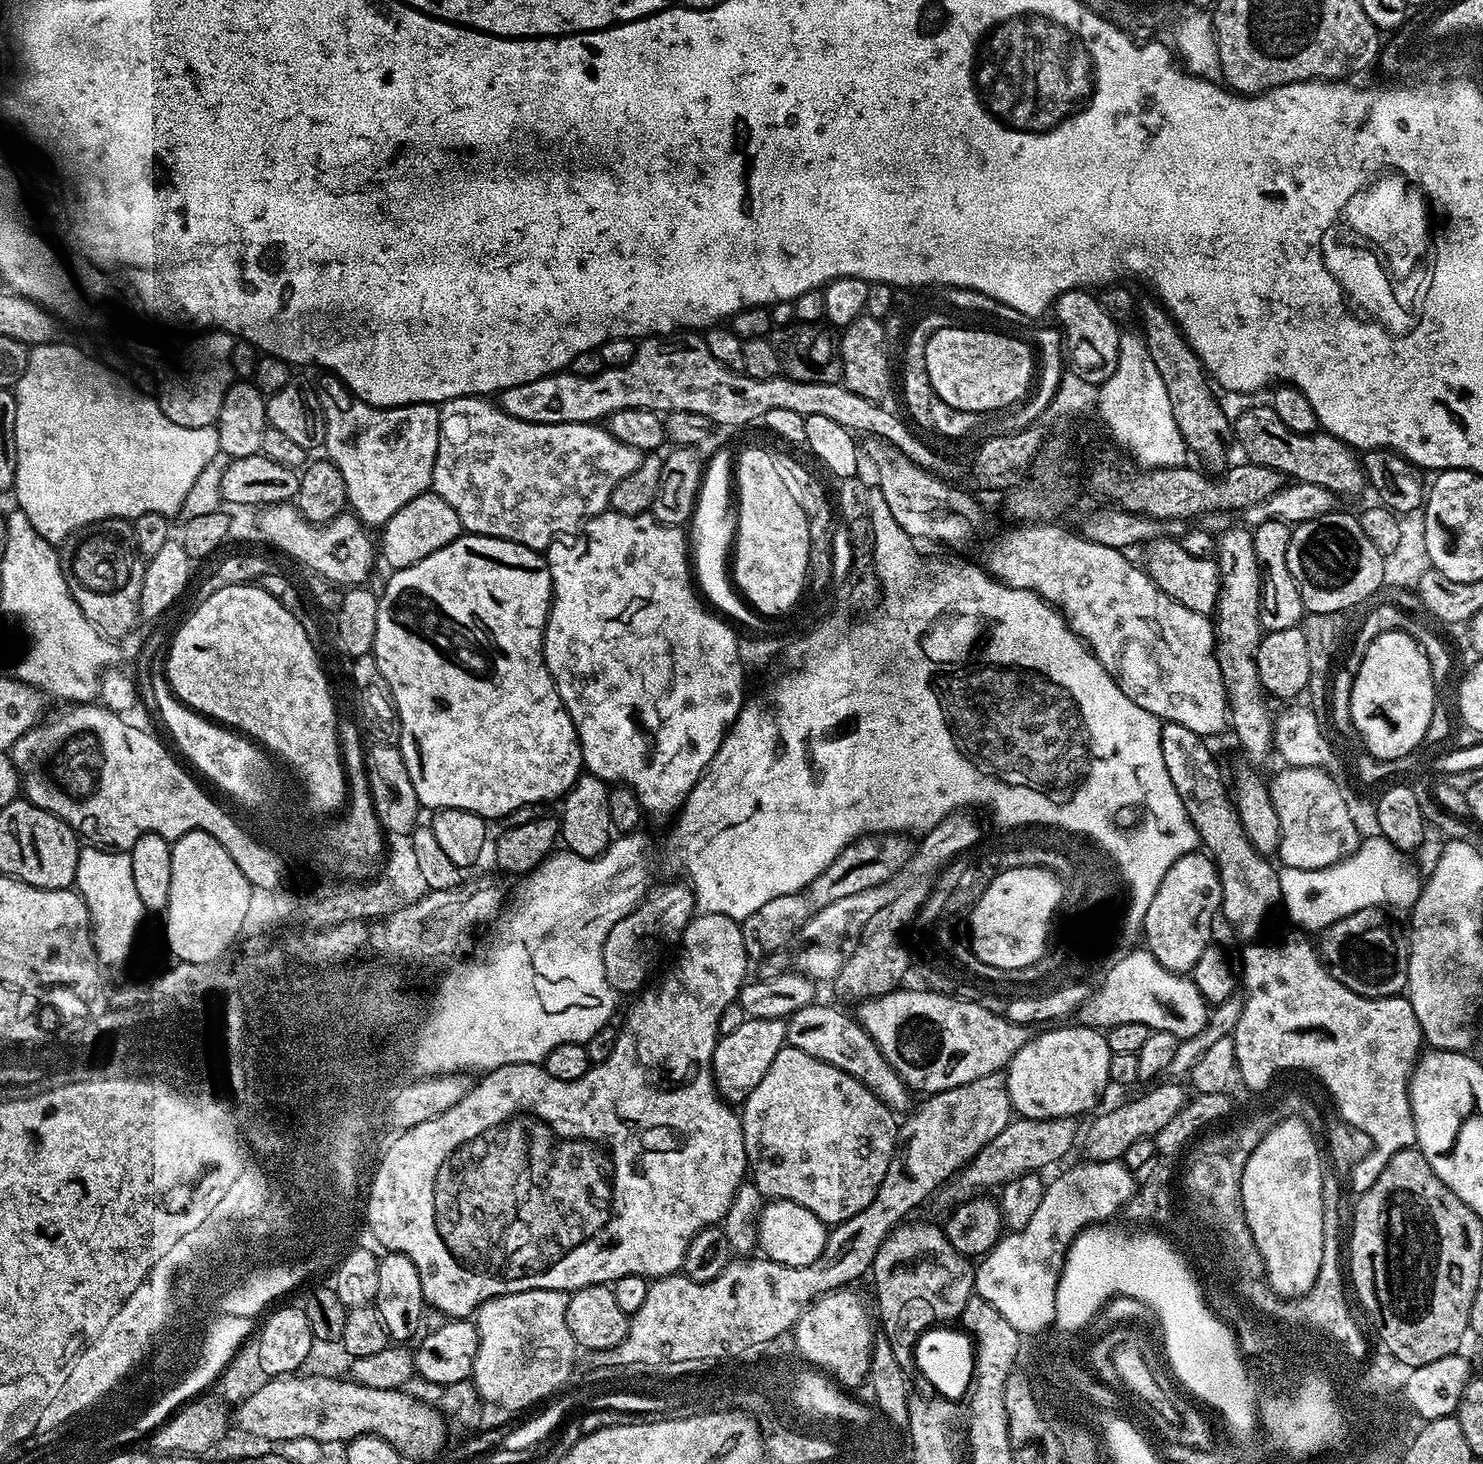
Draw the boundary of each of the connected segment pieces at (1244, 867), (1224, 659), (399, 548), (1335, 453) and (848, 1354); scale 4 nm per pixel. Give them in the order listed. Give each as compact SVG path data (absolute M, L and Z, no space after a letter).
M1165 721L1160 729L1163 761L1170 780L1194 823L1201 845L1212 856L1219 870L1223 896L1221 917L1231 924L1242 940L1254 940L1263 928L1272 908L1281 903L1279 871L1272 862L1256 852L1245 831L1235 801L1224 784L1222 772L1207 745L1207 739L1177 723Z
M1244 526L1219 533L1216 540L1216 561L1220 572L1220 592L1214 609L1216 657L1222 670L1229 702L1229 719L1234 734L1249 763L1260 765L1274 746L1275 725L1266 706L1266 694L1258 676L1258 647L1264 637L1260 625L1260 567L1254 554L1252 532Z
M431 490L418 494L418 498L410 498L410 502L394 514L394 518L385 522L381 532L384 533L380 540L378 536L378 552L384 555L385 562L392 570L414 566L422 562L422 558L430 558L430 554L450 546L450 542L462 535L458 514L454 514L454 509Z
M1270 404L1244 411L1233 421L1232 432L1249 463L1270 466L1297 483L1322 486L1336 496L1356 496L1367 489L1364 469L1350 446L1325 432L1300 435L1290 431Z
M851 1287L837 1288L834 1292L827 1292L824 1296L819 1296L814 1303L802 1313L796 1320L794 1329L795 1351L799 1359L807 1361L815 1368L827 1373L835 1380L841 1388L845 1390L856 1390L859 1384L863 1385L868 1379L868 1367L872 1361L872 1346L874 1335L872 1336L872 1322L874 1326L874 1316L868 1313L868 1308L864 1305L864 1300L858 1293L852 1292Z

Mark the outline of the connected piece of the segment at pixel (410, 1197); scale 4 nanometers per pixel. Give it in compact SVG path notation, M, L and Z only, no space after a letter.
M706 912L693 915L691 922L684 928L680 937L679 952L680 957L677 958L676 965L665 974L664 981L657 988L649 987L647 990L639 993L638 999L640 1001L629 1010L624 1024L621 1023L619 1025L618 1042L614 1042L614 1051L610 1053L610 1058L606 1058L606 1062L592 1065L586 1074L582 1074L582 1078L578 1078L574 1082L558 1082L558 1078L550 1078L550 1074L546 1074L546 1070L540 1064L507 1064L501 1068L491 1069L483 1073L479 1077L480 1080L477 1079L473 1083L471 1090L466 1094L466 1098L462 1098L462 1102L458 1102L458 1106L450 1106L450 1110L446 1110L446 1114L438 1114L438 1118L430 1118L430 1122L422 1122L413 1128L403 1129L397 1135L400 1137L385 1150L384 1157L381 1158L380 1165L377 1166L376 1173L372 1176L372 1185L369 1186L368 1193L366 1193L369 1233L374 1237L374 1240L376 1236L377 1242L384 1247L384 1250L402 1254L406 1258L410 1258L410 1262L414 1262L414 1266L418 1270L418 1278L422 1282L424 1299L431 1307L433 1304L441 1312L441 1317L468 1318L475 1313L481 1304L484 1304L490 1298L501 1296L502 1294L514 1294L515 1292L530 1290L531 1288L545 1288L546 1290L558 1290L559 1292L571 1294L579 1290L579 1288L585 1288L586 1286L594 1286L595 1284L611 1285L612 1281L618 1278L626 1278L627 1276L659 1278L679 1273L684 1267L686 1246L691 1243L691 1240L707 1226L719 1225L723 1221L731 1208L731 1202L739 1188L739 1184L746 1180L746 1173L749 1171L748 1158L744 1146L744 1121L741 1113L716 1091L716 1080L712 1076L712 1055L716 1049L716 1041L721 1037L720 1019L722 1018L722 1010L726 1010L726 1006L730 1006L737 999L740 988L746 983L746 977L748 976L746 974L750 972L750 964L748 968L748 963L750 963L749 956L743 946L741 921L731 920L726 914L710 914Z

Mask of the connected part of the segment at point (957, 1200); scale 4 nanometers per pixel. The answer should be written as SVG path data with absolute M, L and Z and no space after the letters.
M1070 1116L1045 1120L1013 1119L1006 1126L1006 1130L1002 1130L1002 1134L994 1138L994 1142L986 1142L979 1154L935 1193L934 1200L945 1210L951 1210L957 1204L963 1204L964 1201L988 1190L984 1188L996 1190L1010 1180L1019 1180L1022 1176L1039 1173L1042 1166L1069 1155L1068 1151L1076 1144L1076 1124L1077 1121Z

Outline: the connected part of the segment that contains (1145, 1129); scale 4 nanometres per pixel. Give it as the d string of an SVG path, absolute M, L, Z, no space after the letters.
M1170 1082L1170 1083L1174 1084L1157 1083L1155 1086L1152 1086L1152 1087L1157 1086L1157 1088L1152 1088L1149 1090L1149 1092L1142 1093L1141 1096L1136 1097L1134 1100L1130 1101L1129 1104L1120 1104L1117 1106L1117 1108L1112 1108L1109 1110L1109 1112L1102 1113L1101 1116L1098 1117L1097 1120L1093 1122L1092 1129L1090 1129L1088 1132L1088 1155L1086 1155L1087 1159L1089 1161L1096 1161L1098 1163L1110 1162L1111 1160L1119 1161L1126 1154L1126 1150L1130 1150L1130 1146L1134 1146L1134 1142L1138 1142L1139 1140L1143 1140L1145 1138L1155 1138L1157 1135L1159 1135L1159 1133L1166 1126L1166 1124L1170 1122L1170 1120L1174 1118L1174 1116L1178 1114L1180 1110L1182 1110L1184 1104L1188 1103L1190 1099L1189 1093L1188 1094L1184 1093L1184 1088L1182 1085L1180 1085L1180 1082Z

